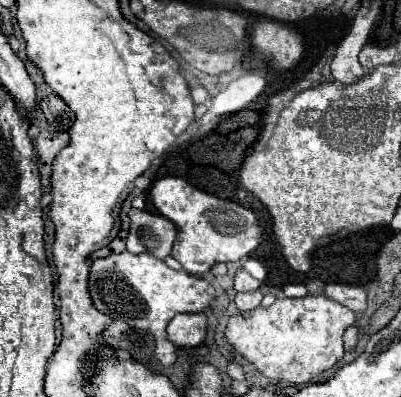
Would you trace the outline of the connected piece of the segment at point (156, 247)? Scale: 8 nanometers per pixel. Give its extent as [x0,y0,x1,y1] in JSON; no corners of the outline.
[126,210,176,258]

